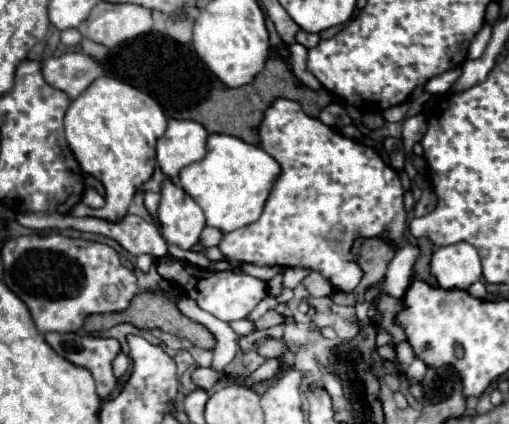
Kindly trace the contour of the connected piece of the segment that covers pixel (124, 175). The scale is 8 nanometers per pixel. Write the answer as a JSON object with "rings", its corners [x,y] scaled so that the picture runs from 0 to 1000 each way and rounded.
{"rings":[[[220,182],[181,191],[169,215],[138,243],[126,276],[126,314],[157,399],[185,413],[204,436],[208,483],[183,493],[157,476],[139,505],[157,514],[193,512],[216,526],[244,517],[267,446],[299,417],[306,328],[318,323],[322,309],[326,271],[299,229]]]}

